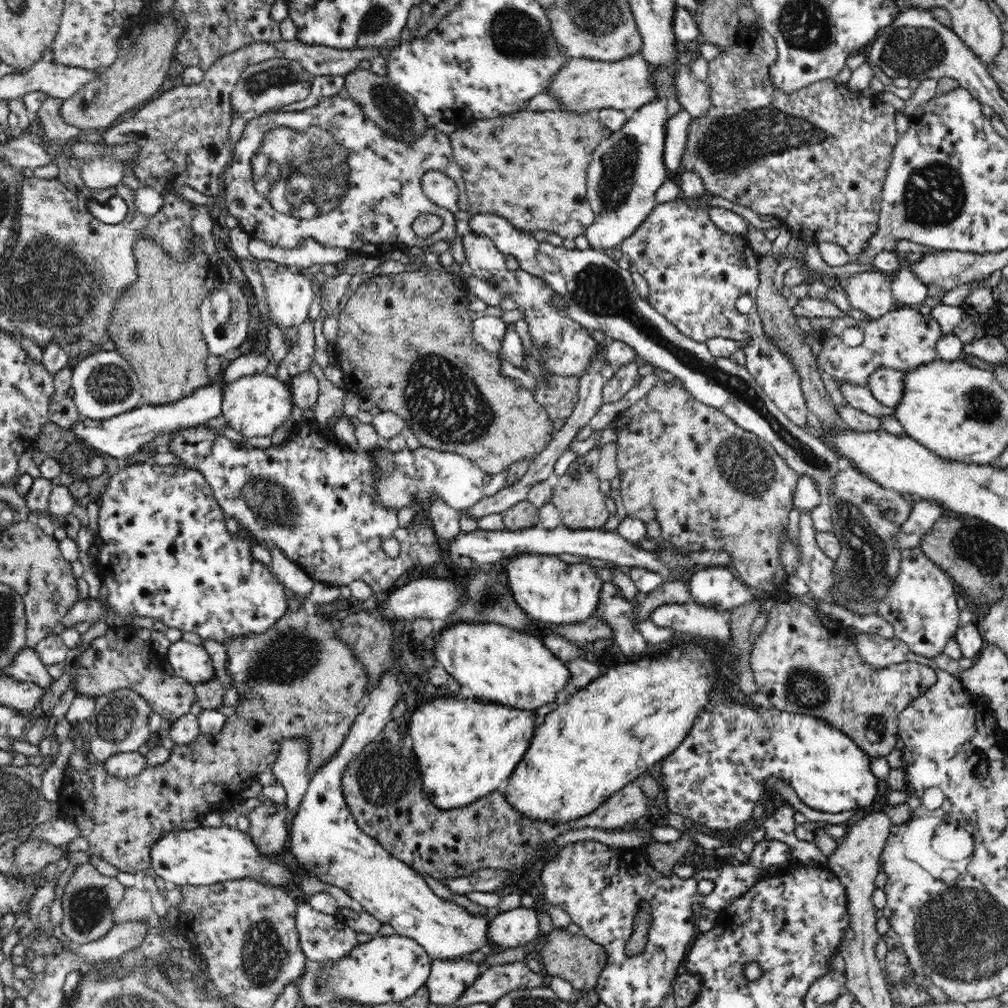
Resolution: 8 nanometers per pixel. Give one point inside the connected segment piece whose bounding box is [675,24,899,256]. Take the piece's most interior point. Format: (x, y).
(816, 159)

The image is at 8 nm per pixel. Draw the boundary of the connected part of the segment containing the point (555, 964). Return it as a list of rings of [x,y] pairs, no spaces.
[[[554,928],[544,936],[543,940],[545,944],[540,954],[544,968],[549,974],[548,979],[558,976],[570,982],[575,990],[595,988],[598,977],[606,964],[606,949],[581,934],[570,933],[566,928]]]

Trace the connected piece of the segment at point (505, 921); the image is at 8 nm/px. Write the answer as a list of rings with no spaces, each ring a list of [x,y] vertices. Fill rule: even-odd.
[[[516,907],[502,911],[488,922],[487,940],[493,951],[526,947],[539,936],[538,912]]]

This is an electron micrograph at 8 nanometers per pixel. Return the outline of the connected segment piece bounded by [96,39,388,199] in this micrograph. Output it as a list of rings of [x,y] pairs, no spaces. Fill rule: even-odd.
[[[284,39],[275,43],[252,43],[248,46],[239,48],[234,52],[225,54],[219,58],[205,72],[204,78],[195,85],[179,85],[169,91],[165,91],[159,97],[148,100],[146,104],[130,113],[126,119],[116,123],[100,132],[102,139],[96,143],[104,143],[106,147],[114,145],[136,144],[138,154],[128,160],[118,160],[124,165],[124,176],[135,176],[142,187],[152,187],[160,189],[162,192],[174,192],[175,188],[189,186],[198,192],[206,195],[209,199],[216,197],[218,186],[220,186],[220,174],[225,170],[230,151],[234,144],[229,141],[229,132],[232,125],[231,94],[234,85],[241,77],[242,72],[250,64],[264,62],[270,58],[289,58],[297,60],[302,66],[314,76],[322,75],[345,75],[359,68],[363,60],[371,60],[375,56],[384,55],[388,48],[378,48],[377,46],[363,46],[362,48],[330,48],[326,45],[316,45],[304,43],[300,40],[286,41]]]

